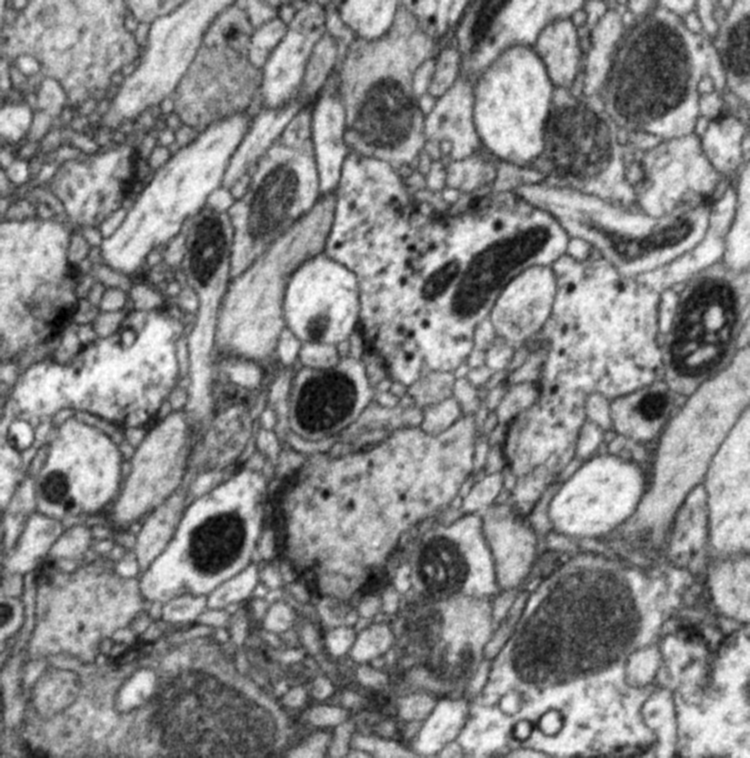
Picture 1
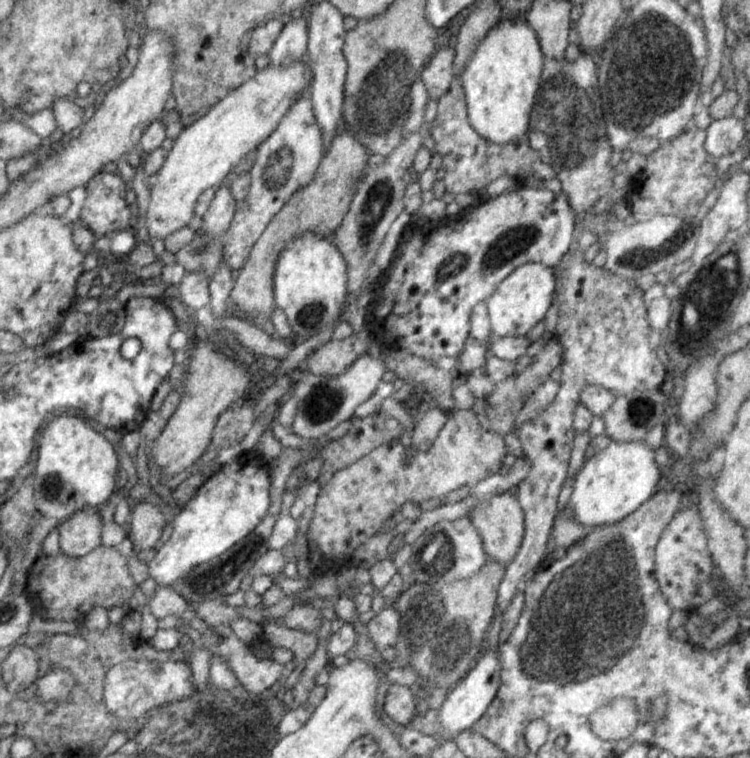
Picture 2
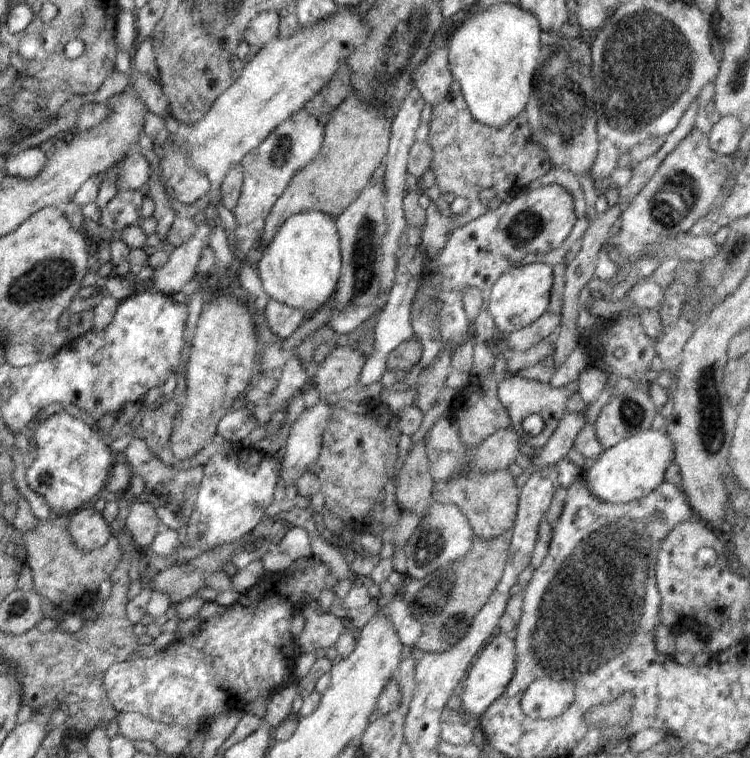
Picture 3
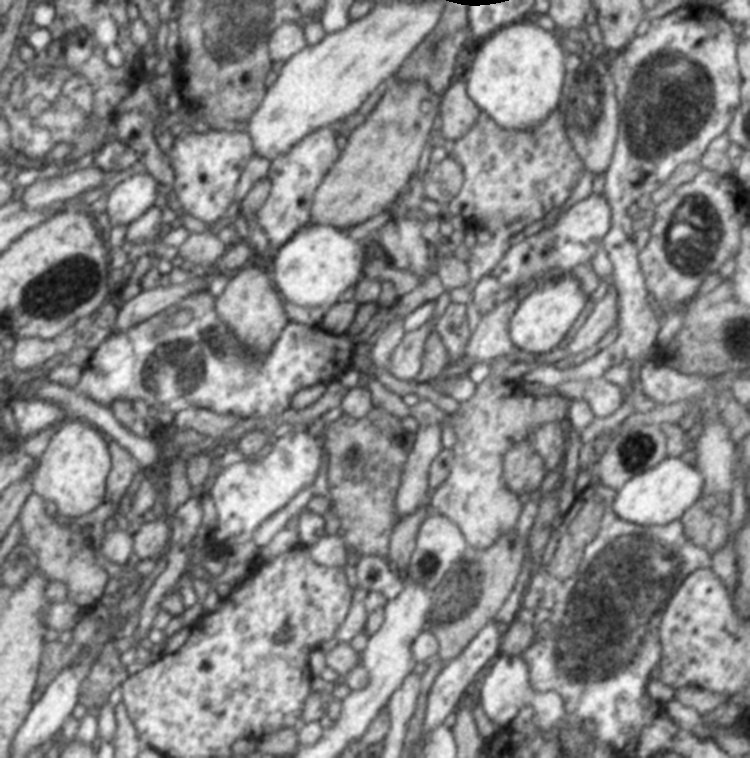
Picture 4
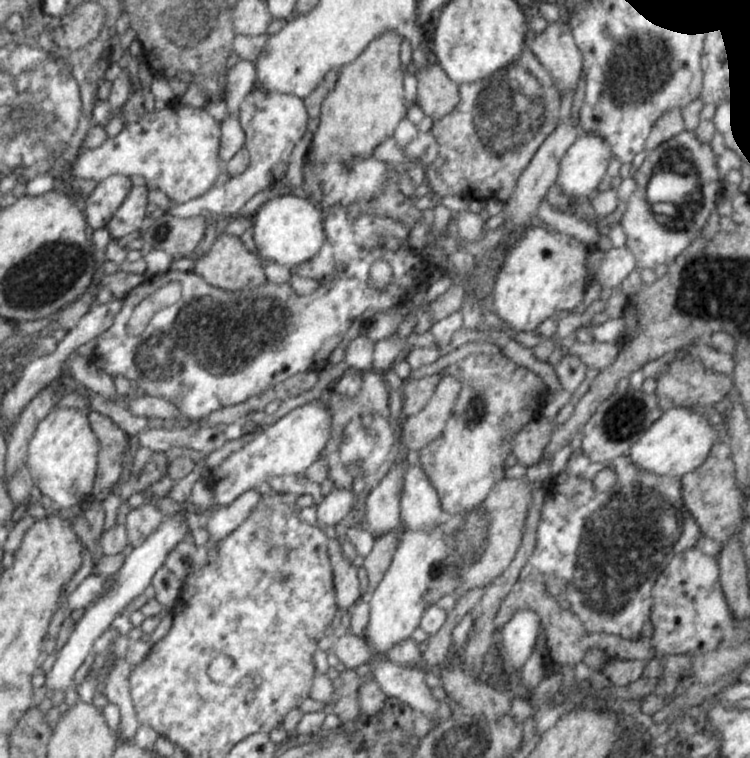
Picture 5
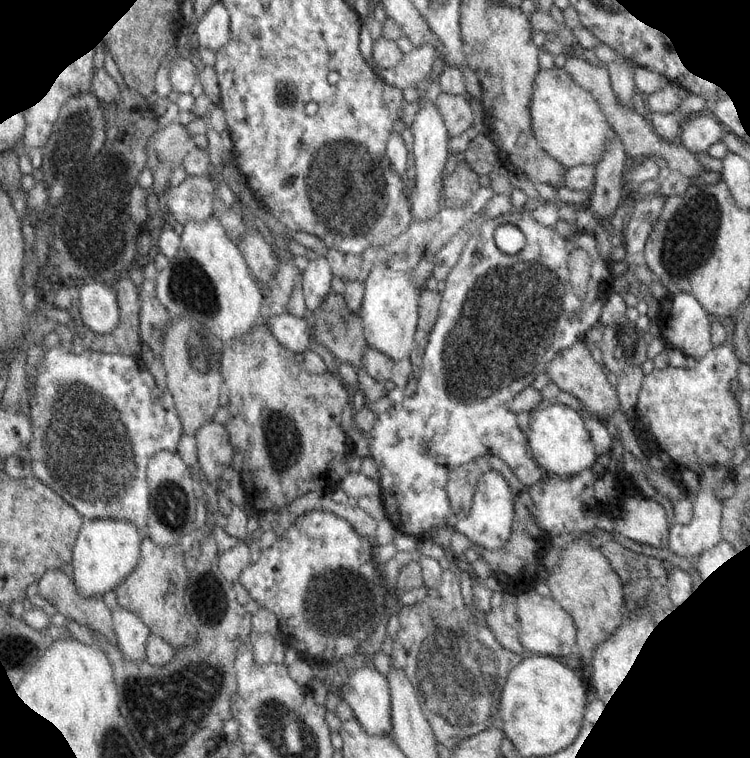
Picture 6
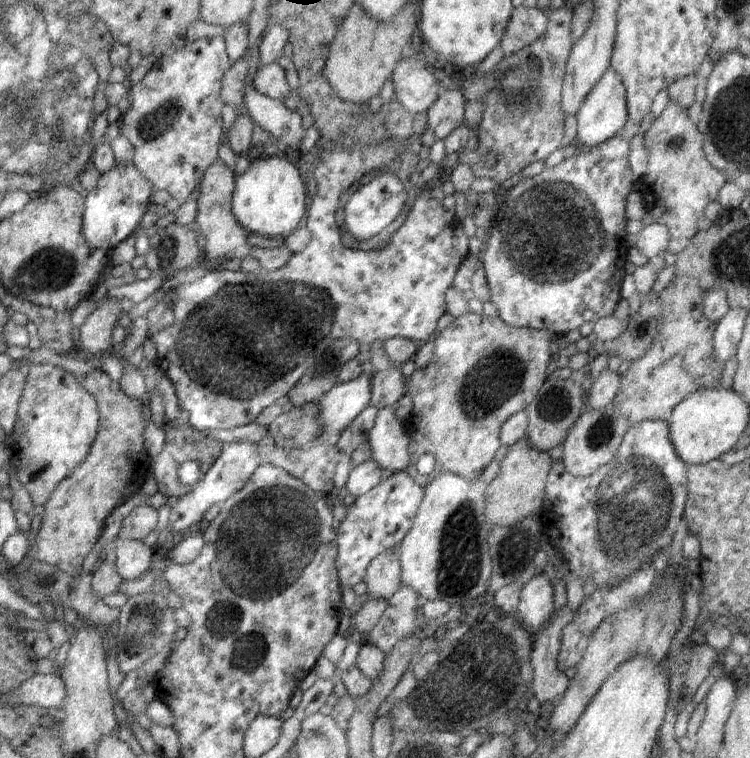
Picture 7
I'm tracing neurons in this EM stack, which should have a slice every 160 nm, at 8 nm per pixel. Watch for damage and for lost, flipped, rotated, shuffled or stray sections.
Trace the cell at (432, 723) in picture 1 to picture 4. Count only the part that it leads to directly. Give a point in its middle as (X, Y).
(507, 690)

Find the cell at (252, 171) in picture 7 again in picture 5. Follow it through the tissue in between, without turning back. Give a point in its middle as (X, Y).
(289, 230)

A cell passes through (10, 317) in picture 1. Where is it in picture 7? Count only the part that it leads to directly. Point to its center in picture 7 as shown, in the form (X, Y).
(43, 258)

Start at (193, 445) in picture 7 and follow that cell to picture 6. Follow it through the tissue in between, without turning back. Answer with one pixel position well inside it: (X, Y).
(458, 186)

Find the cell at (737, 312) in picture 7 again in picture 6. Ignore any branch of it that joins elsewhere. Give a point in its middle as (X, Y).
(131, 637)

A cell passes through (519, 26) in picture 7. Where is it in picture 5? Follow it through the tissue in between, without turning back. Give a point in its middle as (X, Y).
(556, 49)

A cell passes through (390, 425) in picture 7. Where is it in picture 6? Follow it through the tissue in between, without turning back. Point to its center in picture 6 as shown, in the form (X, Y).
(295, 334)

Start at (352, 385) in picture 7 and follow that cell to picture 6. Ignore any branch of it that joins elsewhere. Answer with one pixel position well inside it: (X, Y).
(389, 318)

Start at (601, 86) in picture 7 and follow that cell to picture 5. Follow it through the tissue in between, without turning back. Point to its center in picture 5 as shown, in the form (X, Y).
(588, 161)

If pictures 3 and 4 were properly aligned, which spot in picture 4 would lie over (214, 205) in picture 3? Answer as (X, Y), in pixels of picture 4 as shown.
(235, 222)

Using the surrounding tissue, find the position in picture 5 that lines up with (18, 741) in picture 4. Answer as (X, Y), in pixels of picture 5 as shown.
(19, 733)

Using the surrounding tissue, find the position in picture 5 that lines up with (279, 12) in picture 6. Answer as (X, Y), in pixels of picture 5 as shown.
(200, 716)

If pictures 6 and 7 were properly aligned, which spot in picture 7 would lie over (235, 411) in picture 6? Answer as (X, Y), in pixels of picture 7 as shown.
(500, 449)

